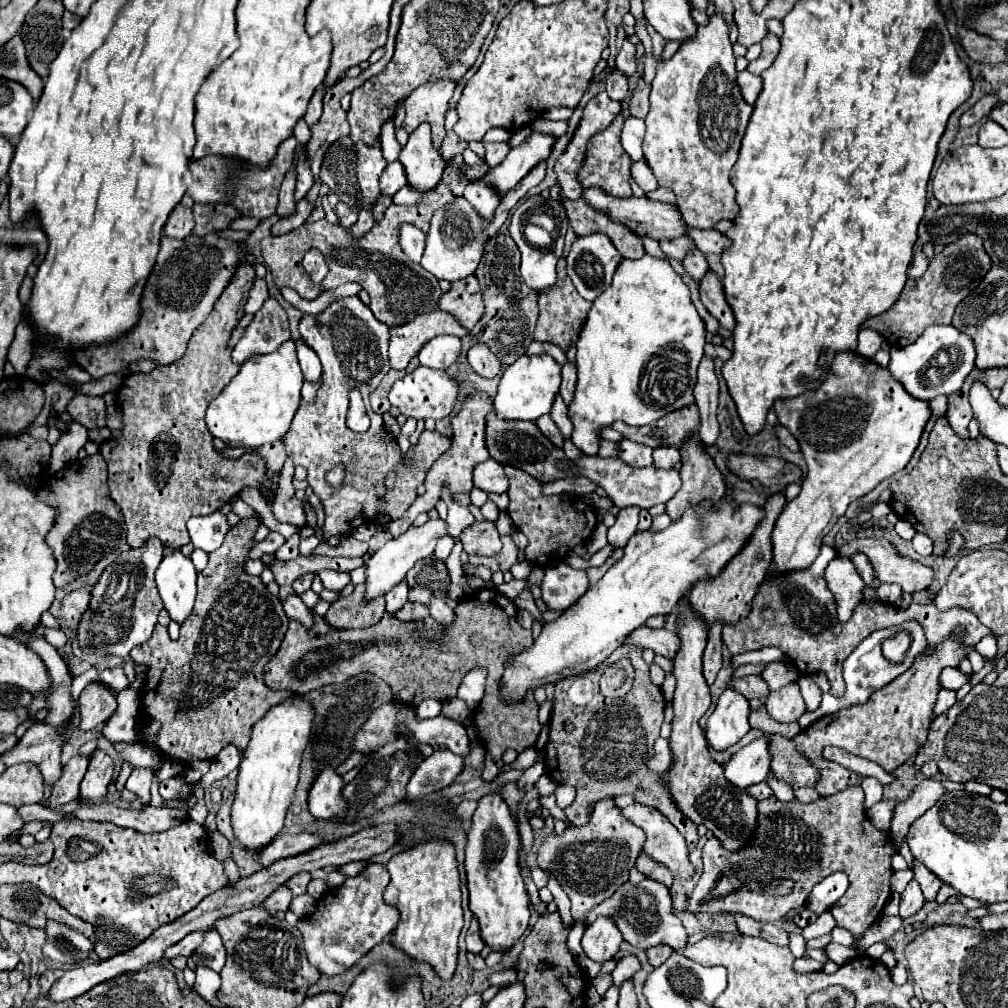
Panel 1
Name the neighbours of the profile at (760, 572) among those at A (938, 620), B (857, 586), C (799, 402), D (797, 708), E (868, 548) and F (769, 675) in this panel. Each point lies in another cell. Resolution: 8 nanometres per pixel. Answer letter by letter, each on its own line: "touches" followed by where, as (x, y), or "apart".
A: touches (750, 605)
B: apart
C: touches (771, 538)
D: apart
E: apart
F: apart

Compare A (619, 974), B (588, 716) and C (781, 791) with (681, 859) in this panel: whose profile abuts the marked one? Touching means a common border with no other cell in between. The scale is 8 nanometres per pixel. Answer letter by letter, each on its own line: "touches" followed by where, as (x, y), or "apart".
A: apart
B: touches (669, 821)
C: apart

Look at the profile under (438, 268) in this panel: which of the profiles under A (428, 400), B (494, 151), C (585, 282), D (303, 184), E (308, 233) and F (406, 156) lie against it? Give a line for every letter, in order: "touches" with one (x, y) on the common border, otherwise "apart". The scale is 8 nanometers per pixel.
A: apart
B: apart
C: apart
D: apart
E: touches (437, 210)
F: apart

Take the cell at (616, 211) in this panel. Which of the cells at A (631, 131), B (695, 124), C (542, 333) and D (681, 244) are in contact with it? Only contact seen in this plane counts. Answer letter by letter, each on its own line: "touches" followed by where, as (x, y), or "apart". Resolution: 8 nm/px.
A: apart
B: touches (683, 215)
C: apart
D: touches (673, 239)

